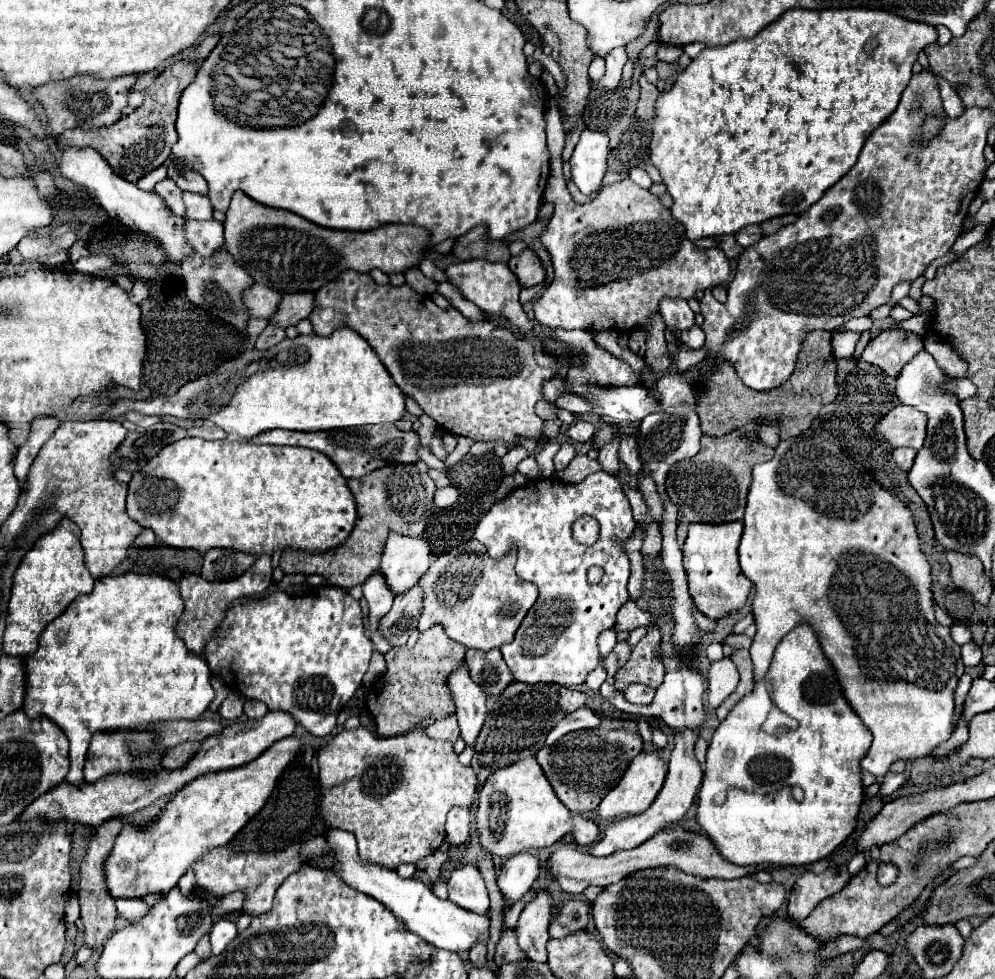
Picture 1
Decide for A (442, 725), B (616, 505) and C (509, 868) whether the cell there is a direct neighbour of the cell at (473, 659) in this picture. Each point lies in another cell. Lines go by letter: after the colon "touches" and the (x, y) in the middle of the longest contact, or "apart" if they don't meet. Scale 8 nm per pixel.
A: apart
B: touches (506, 663)
C: apart

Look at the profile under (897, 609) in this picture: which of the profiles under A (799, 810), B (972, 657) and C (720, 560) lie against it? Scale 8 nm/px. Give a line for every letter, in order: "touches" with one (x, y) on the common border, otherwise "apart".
A: touches (837, 680)
B: touches (961, 657)
C: touches (738, 557)

